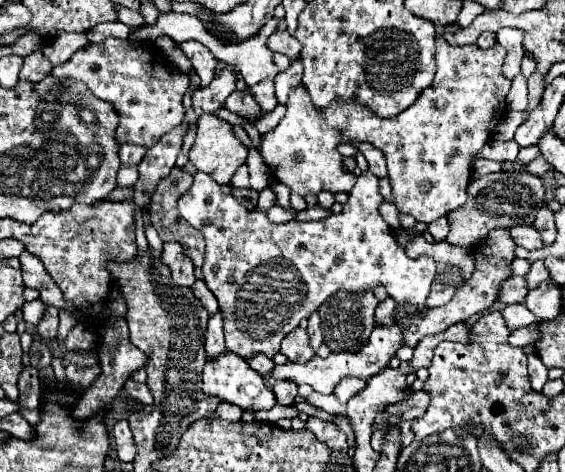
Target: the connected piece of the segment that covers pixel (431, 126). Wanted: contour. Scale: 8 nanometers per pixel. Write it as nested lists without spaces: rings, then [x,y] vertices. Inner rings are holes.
[[[438,35],[438,71],[432,85],[408,109],[390,119],[382,119],[366,107],[340,101],[318,109],[308,91],[298,85],[290,91],[286,117],[272,133],[262,135],[260,155],[276,181],[302,197],[308,193],[318,195],[326,189],[330,193],[349,193],[357,177],[344,171],[342,155],[336,147],[350,139],[370,143],[390,159],[390,183],[402,183],[396,187],[396,207],[410,213],[416,221],[432,223],[466,203],[472,157],[492,139],[494,127],[504,115],[506,95],[512,87],[512,81],[502,73],[504,55],[506,49],[498,43],[490,49],[480,49],[476,43],[454,47]],[[406,183],[412,183],[412,187],[404,187]]]

